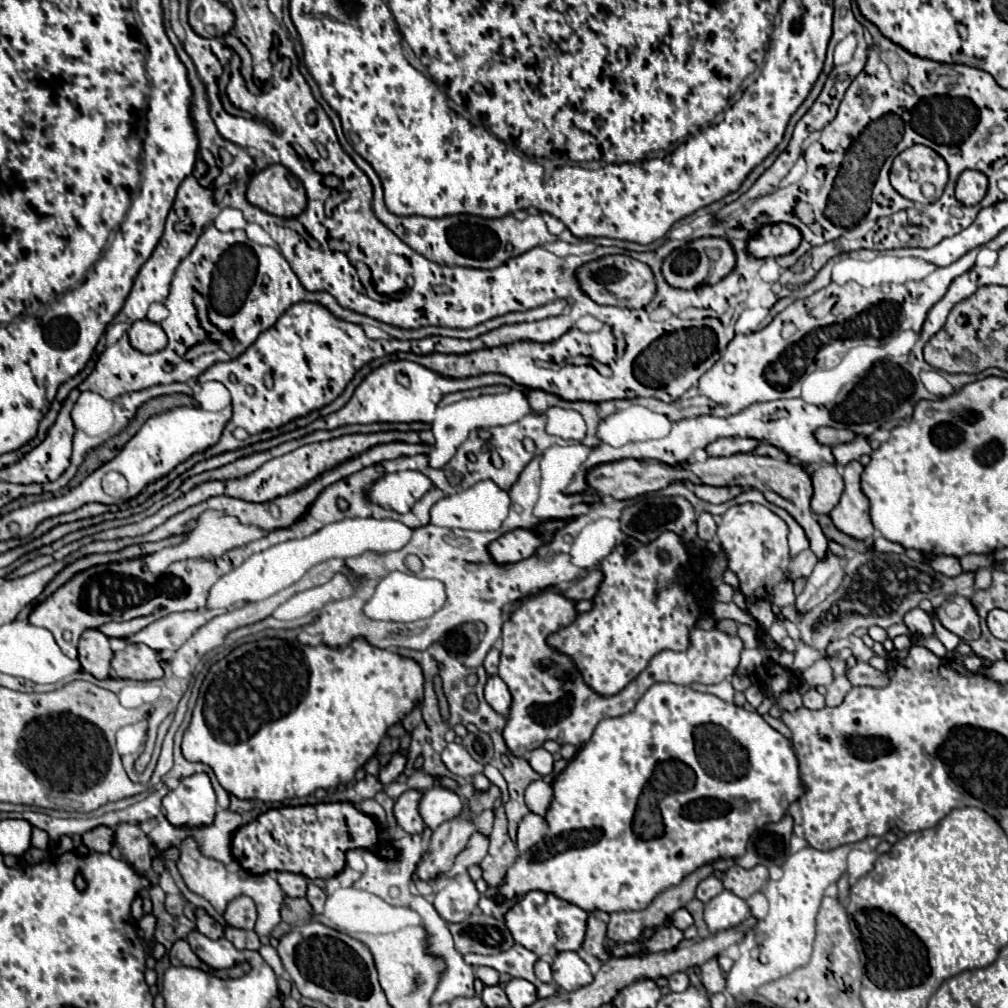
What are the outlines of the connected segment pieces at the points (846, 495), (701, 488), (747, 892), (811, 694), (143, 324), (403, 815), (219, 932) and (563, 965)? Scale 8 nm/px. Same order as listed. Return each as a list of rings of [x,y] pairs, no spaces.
[[[852,461],[844,467],[844,493],[840,497],[840,503],[832,509],[830,517],[834,525],[862,541],[870,541],[874,535],[872,521],[868,517],[868,497],[864,497],[860,489],[860,477],[864,473],[864,467],[860,461]]]
[[[692,485],[692,491],[708,503],[726,503],[742,493],[738,487],[712,487],[712,485]]]
[[[734,865],[724,875],[724,887],[742,899],[752,897],[756,891],[762,891],[766,881],[768,881],[768,869],[764,865],[756,865],[752,869],[742,869]]]
[[[808,689],[804,695],[802,695],[802,703],[806,709],[824,709],[826,703],[824,703],[824,695],[820,695],[816,689]]]
[[[148,319],[132,323],[132,327],[128,329],[128,337],[132,347],[142,353],[156,353],[168,345],[168,337],[164,329],[158,323],[152,323]]]
[[[410,789],[402,793],[394,803],[394,815],[398,819],[398,825],[408,833],[422,833],[426,829],[424,819],[420,817],[420,793],[418,789]]]
[[[196,909],[196,929],[210,939],[224,937],[224,927],[216,919],[212,919],[204,909]]]
[[[576,951],[558,953],[552,963],[552,975],[556,985],[564,991],[576,991],[594,979],[588,963]]]

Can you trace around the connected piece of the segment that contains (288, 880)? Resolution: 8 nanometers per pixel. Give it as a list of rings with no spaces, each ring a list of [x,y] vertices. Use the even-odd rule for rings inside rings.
[[[278,873],[278,883],[288,897],[306,897],[308,879],[298,873]]]

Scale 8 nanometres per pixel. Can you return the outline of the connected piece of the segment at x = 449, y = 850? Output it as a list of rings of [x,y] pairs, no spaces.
[[[466,809],[462,811],[460,817],[440,825],[432,835],[430,847],[422,863],[418,865],[416,877],[426,883],[434,883],[440,875],[444,875],[452,867],[456,855],[466,847],[474,831],[476,831],[476,825],[470,821]]]

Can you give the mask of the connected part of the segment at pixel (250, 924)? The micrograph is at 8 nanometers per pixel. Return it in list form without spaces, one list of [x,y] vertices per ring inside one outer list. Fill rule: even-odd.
[[[236,897],[226,913],[224,913],[224,919],[230,927],[236,927],[236,929],[254,929],[254,923],[256,923],[256,905],[250,897]]]

